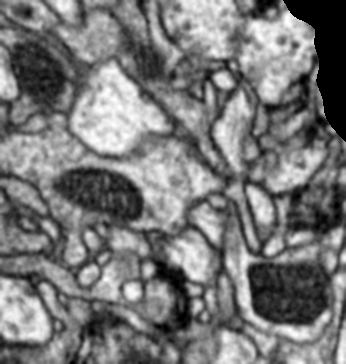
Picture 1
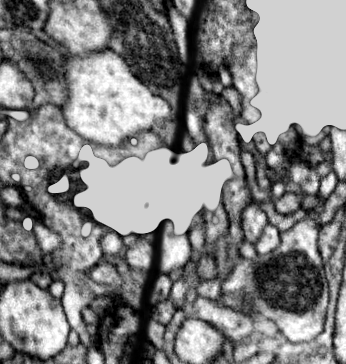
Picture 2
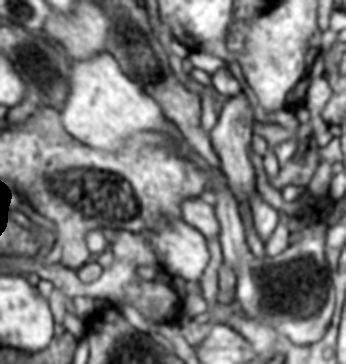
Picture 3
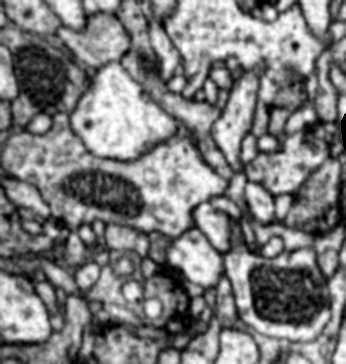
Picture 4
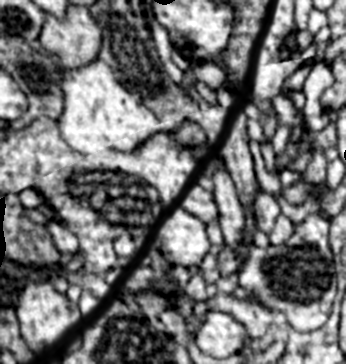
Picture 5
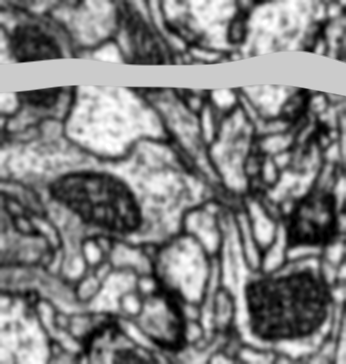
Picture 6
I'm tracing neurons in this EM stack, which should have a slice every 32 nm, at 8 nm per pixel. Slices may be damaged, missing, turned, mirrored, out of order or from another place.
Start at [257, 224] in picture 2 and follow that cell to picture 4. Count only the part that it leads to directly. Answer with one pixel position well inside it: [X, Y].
[262, 205]

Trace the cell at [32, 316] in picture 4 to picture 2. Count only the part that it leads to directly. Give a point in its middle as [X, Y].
[33, 322]

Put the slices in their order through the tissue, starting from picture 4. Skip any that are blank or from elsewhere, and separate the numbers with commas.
4, 1, 6, 3, 5, 2

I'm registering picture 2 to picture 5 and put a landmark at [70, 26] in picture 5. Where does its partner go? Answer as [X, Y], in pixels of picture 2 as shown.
[81, 17]

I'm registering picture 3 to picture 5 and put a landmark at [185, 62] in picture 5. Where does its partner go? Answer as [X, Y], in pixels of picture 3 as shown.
[184, 49]

